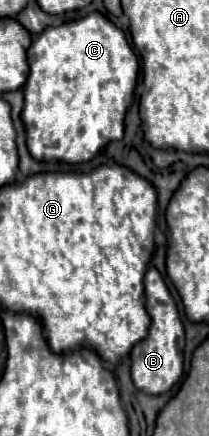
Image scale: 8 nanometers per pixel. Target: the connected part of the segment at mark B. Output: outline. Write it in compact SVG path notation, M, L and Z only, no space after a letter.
M149 267L145 273L145 309L151 317L149 333L143 341L139 341L131 351L131 377L137 389L149 395L161 395L169 391L179 377L183 375L183 347L185 347L185 331L179 319L177 307L169 289L155 267Z

